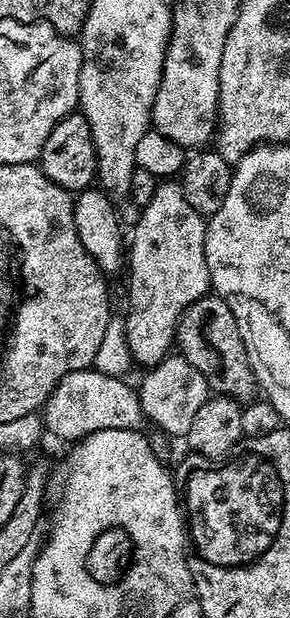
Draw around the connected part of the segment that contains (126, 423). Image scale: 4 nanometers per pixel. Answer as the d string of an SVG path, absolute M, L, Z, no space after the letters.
M95 368L66 373L42 409L42 419L47 433L62 440L78 442L98 430L143 431L148 419L143 412L138 390L127 382L123 377L100 373Z

